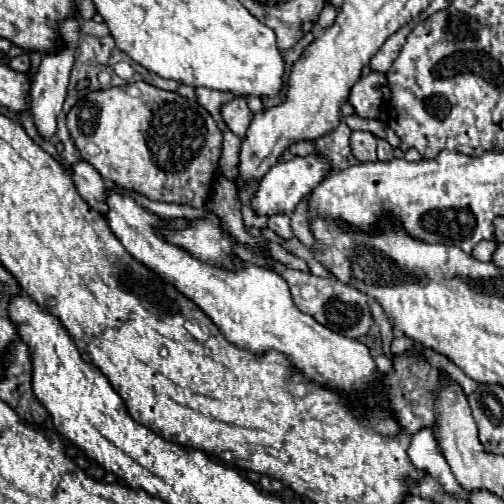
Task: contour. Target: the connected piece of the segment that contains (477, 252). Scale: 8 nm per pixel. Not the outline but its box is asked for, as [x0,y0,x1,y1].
[472,239,498,261]

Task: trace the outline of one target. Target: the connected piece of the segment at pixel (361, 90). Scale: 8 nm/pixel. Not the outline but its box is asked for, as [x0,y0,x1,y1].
[350,73,386,119]

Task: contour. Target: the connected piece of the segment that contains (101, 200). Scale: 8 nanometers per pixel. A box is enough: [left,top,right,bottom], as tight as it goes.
[72,161,108,215]

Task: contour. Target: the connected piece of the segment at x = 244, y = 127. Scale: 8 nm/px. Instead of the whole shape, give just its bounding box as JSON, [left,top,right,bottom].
[222,99,254,139]

